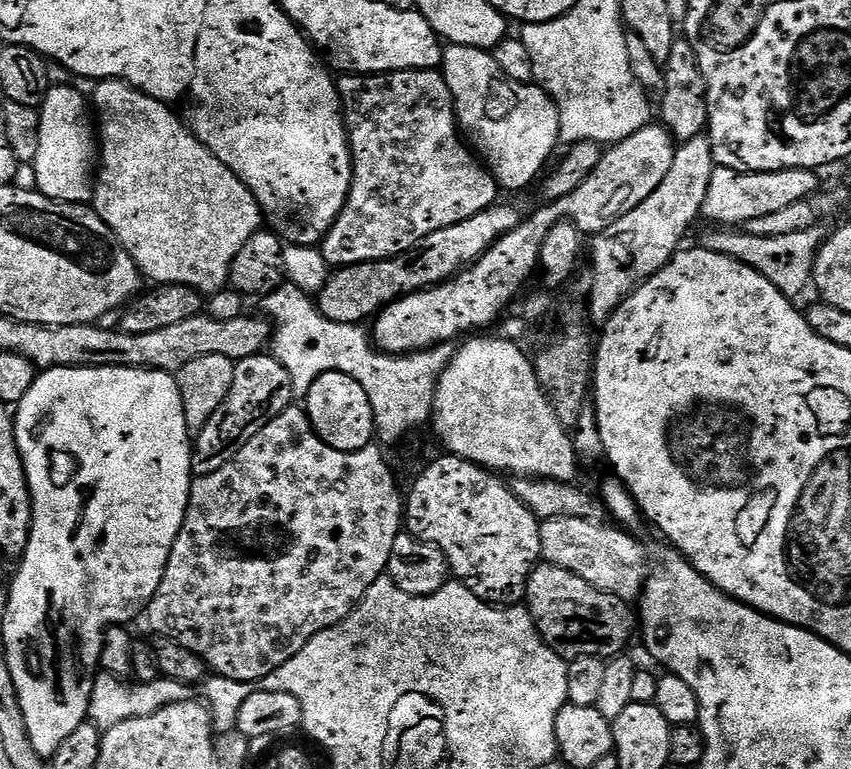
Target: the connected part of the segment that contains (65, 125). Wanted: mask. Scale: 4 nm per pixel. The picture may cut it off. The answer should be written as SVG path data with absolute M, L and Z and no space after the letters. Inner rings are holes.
M68 84L49 87L38 111L40 125L38 154L34 161L35 191L51 200L60 200L63 204L88 204L92 199L94 169L98 164L98 136L94 131L94 120L85 93L83 96Z

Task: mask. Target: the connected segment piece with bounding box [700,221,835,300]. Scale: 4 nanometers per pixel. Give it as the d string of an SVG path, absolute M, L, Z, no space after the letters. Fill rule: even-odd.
M821 221L818 226L812 226L797 234L778 235L775 238L763 238L750 235L743 230L712 230L700 240L700 246L708 252L720 253L723 256L734 257L736 261L758 270L768 278L774 286L788 299L796 300L802 295L807 286L811 285L814 273L816 255L822 244L835 232L831 221Z

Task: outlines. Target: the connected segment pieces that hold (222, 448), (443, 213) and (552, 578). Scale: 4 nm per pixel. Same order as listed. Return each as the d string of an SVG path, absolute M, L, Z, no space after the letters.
M271 354L251 356L245 360L235 361L234 382L230 394L214 410L210 422L198 433L195 433L192 446L192 471L196 476L205 476L218 470L262 426L266 426L278 414L282 414L293 403L290 375Z
M439 71L381 72L371 76L344 74L335 81L335 86L336 92L340 95L340 107L344 113L344 122L348 130L348 147L352 149L352 181L342 210L318 245L319 252L324 256L327 265L333 269L347 268L350 264L365 264L371 260L390 260L399 257L401 254L411 253L408 251L415 244L417 247L430 234L434 234L434 230L442 230L446 226L466 222L466 218L474 218L474 214L485 212L487 208L497 203L498 185L496 179L478 159L477 153L466 143L465 137L458 127L456 109L452 102L448 83L445 82Z
M537 563L528 575L526 607L536 622L540 637L565 658L611 658L619 656L628 648L626 646L632 636L632 620L634 624L633 609L632 612L628 609L631 608L629 601L590 586L590 582L578 578L578 574L562 566Z

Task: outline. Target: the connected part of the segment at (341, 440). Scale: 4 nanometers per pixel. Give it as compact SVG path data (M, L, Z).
M328 372L317 378L309 388L306 411L316 433L334 450L357 452L373 443L375 418L367 392L345 373Z

